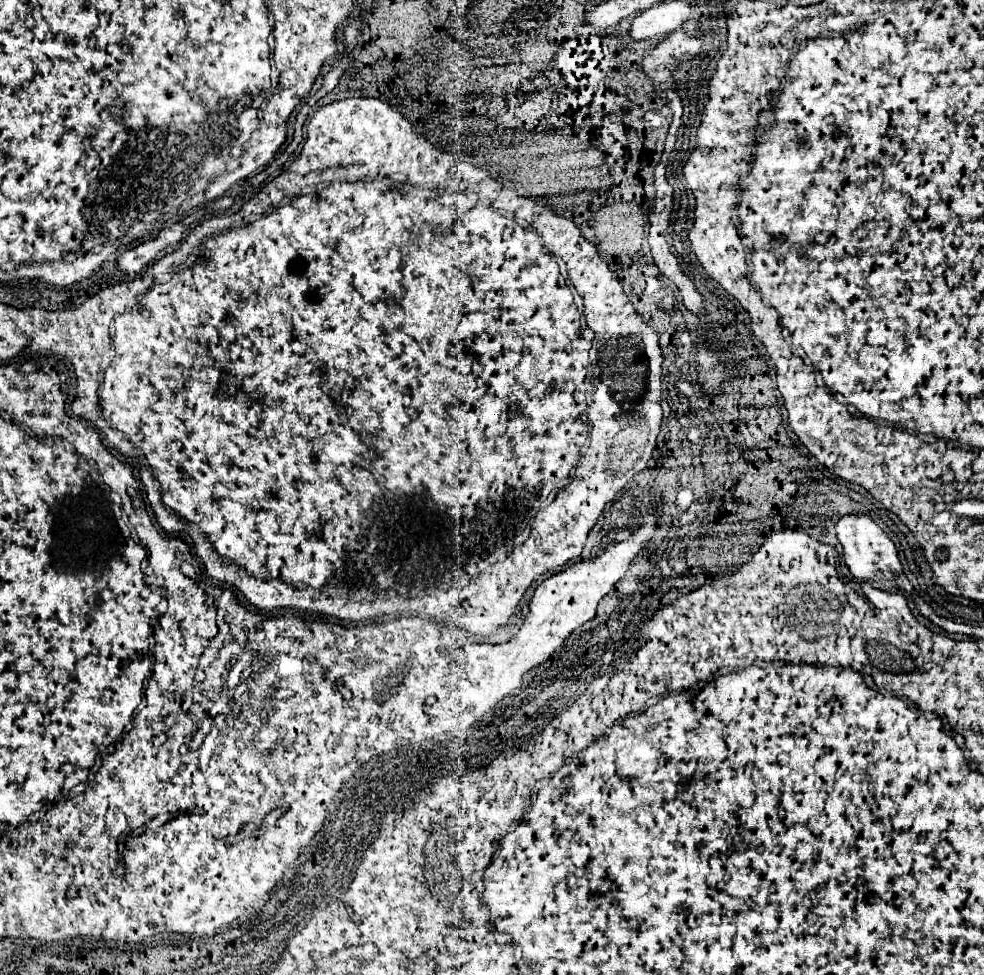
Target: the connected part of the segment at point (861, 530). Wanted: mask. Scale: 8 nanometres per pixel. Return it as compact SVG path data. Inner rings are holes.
M853 514L843 516L837 522L835 530L837 530L837 540L843 546L843 560L857 580L865 580L865 582L869 580L869 583L878 589L878 584L882 583L883 590L893 588L895 592L903 592L909 598L915 598L915 590L913 590L911 582L907 580L907 576L903 574L895 544L887 538L887 534L869 516L853 516Z

